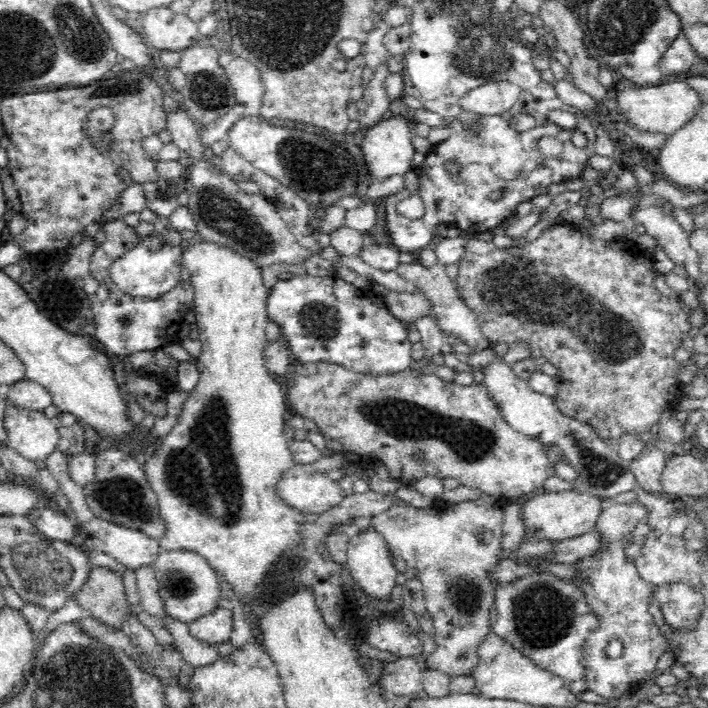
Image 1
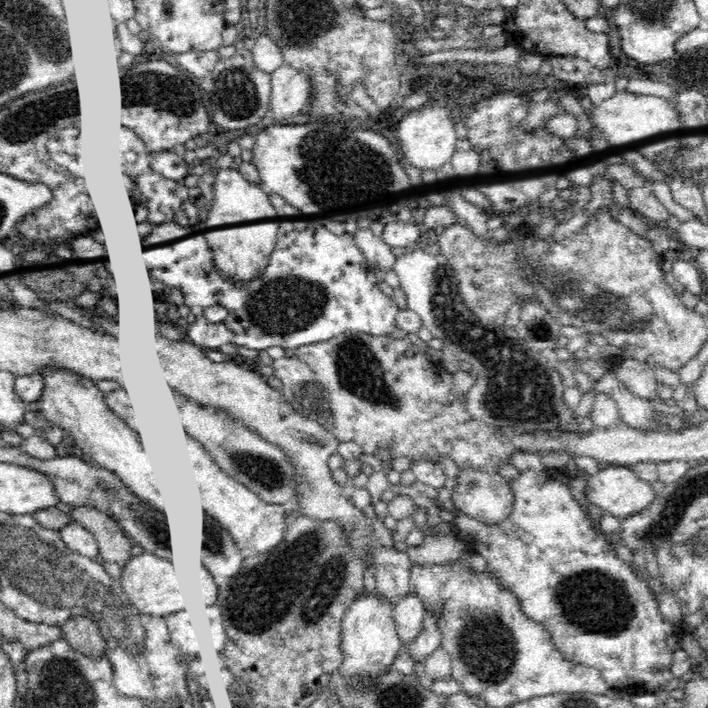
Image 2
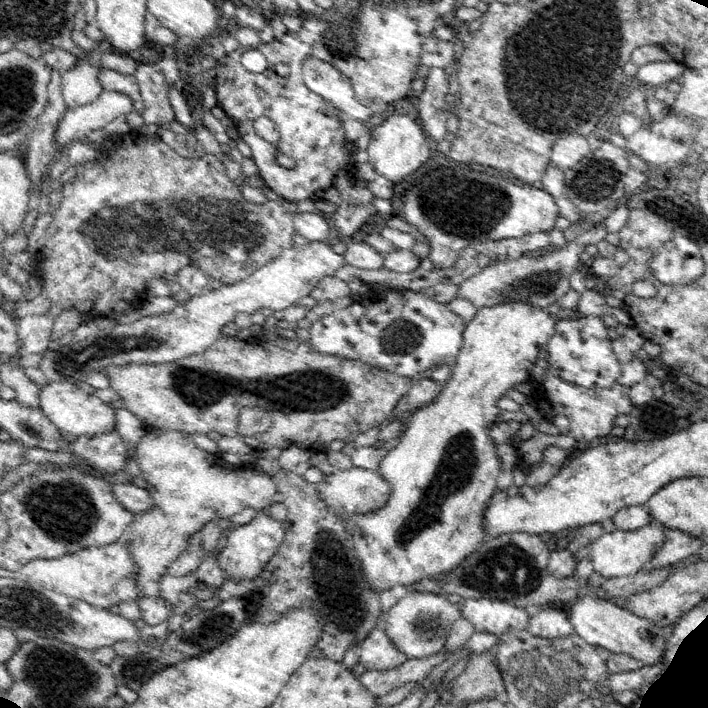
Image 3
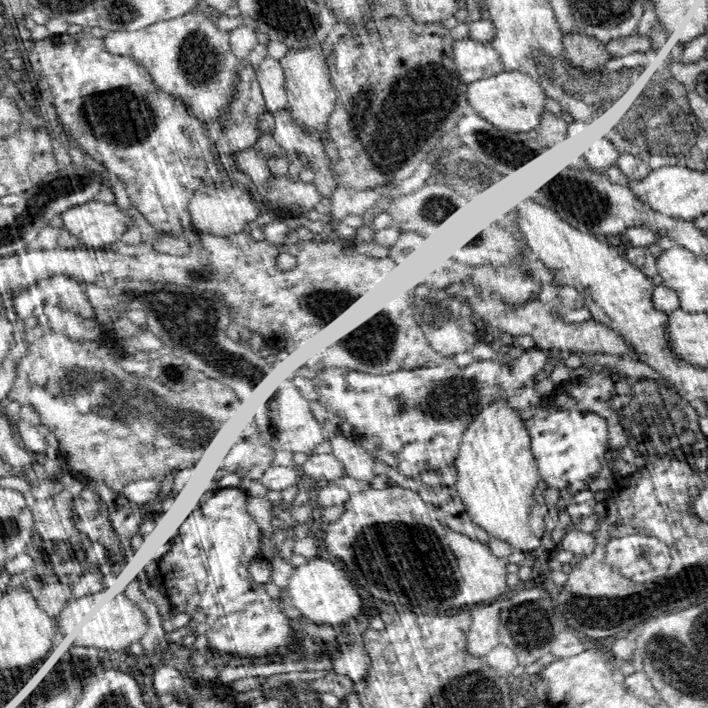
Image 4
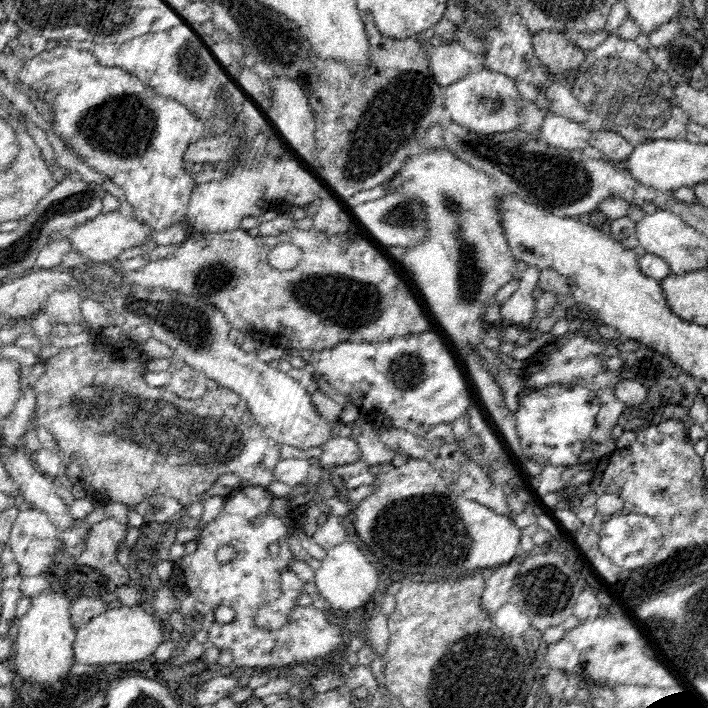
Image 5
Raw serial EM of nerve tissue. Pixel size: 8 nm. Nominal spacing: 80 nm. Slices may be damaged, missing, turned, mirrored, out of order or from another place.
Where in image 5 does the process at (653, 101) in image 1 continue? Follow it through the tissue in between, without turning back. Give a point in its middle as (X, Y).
(125, 635)

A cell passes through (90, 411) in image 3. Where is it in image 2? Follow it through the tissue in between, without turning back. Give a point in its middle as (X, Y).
(618, 490)

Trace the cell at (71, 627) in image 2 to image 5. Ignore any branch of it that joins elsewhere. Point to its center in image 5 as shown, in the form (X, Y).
(559, 56)

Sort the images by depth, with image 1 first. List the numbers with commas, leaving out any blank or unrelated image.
1, 3, 5, 4, 2

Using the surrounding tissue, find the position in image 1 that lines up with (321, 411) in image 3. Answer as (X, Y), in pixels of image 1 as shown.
(362, 424)

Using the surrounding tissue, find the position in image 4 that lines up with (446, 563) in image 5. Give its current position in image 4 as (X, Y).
(440, 594)

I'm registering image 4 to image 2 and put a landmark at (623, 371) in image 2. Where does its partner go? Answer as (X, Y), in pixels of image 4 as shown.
(91, 336)

